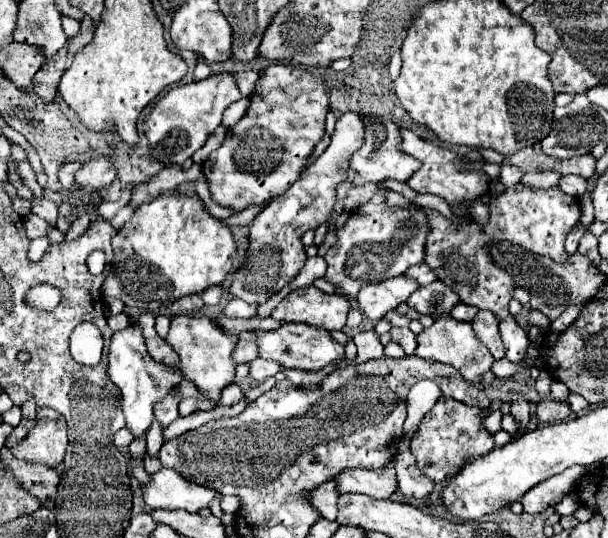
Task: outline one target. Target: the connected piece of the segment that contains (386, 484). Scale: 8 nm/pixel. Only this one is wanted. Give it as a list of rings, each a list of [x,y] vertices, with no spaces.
[[[390,464],[382,472],[374,470],[344,470],[334,478],[338,494],[366,494],[370,498],[390,498],[390,494],[398,488],[394,476],[394,464]]]

